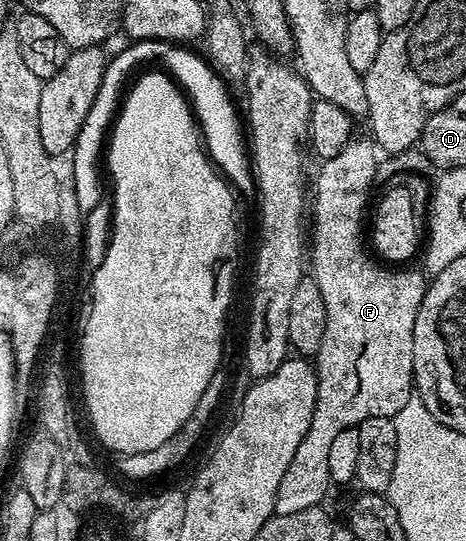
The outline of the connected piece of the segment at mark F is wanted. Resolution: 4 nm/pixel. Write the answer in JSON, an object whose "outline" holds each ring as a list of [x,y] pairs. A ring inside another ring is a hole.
{"outline":[[[353,137],[337,155],[319,164],[320,172],[316,175],[316,200],[310,203],[310,275],[318,281],[322,301],[326,301],[326,333],[322,333],[322,345],[314,356],[318,397],[312,424],[306,437],[302,437],[302,445],[298,445],[294,453],[294,461],[290,461],[290,469],[286,469],[286,477],[282,477],[282,485],[278,485],[274,501],[274,512],[278,515],[321,506],[325,502],[324,494],[330,488],[330,465],[326,465],[330,441],[334,441],[342,429],[359,427],[366,417],[395,417],[398,409],[402,409],[414,394],[414,321],[422,305],[425,272],[420,269],[389,269],[384,265],[375,267],[368,260],[369,252],[364,252],[356,240],[356,215],[352,212],[356,155],[372,155],[377,151],[371,138]]]}

